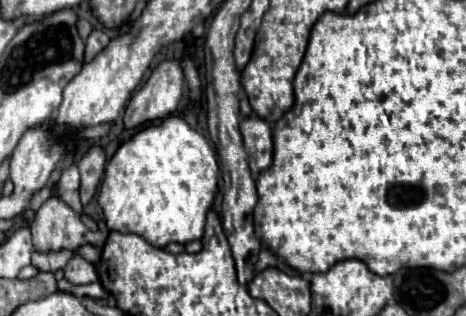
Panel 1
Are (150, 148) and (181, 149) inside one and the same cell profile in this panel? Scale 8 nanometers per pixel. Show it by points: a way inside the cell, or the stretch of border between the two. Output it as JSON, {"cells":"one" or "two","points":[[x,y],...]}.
{"cells":"one","points":[[152,151],[173,146]]}

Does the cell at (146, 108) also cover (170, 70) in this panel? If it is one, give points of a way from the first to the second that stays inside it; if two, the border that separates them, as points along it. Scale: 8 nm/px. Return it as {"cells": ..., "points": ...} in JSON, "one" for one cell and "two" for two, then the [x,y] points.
{"cells":"one","points":[[142,106]]}

